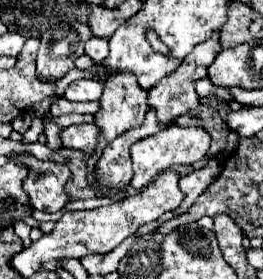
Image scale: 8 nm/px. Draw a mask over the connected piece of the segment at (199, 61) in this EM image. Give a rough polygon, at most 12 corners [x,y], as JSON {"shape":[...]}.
{"shape":[[218,31],[148,91],[160,125],[198,107],[194,81],[222,47]]}

